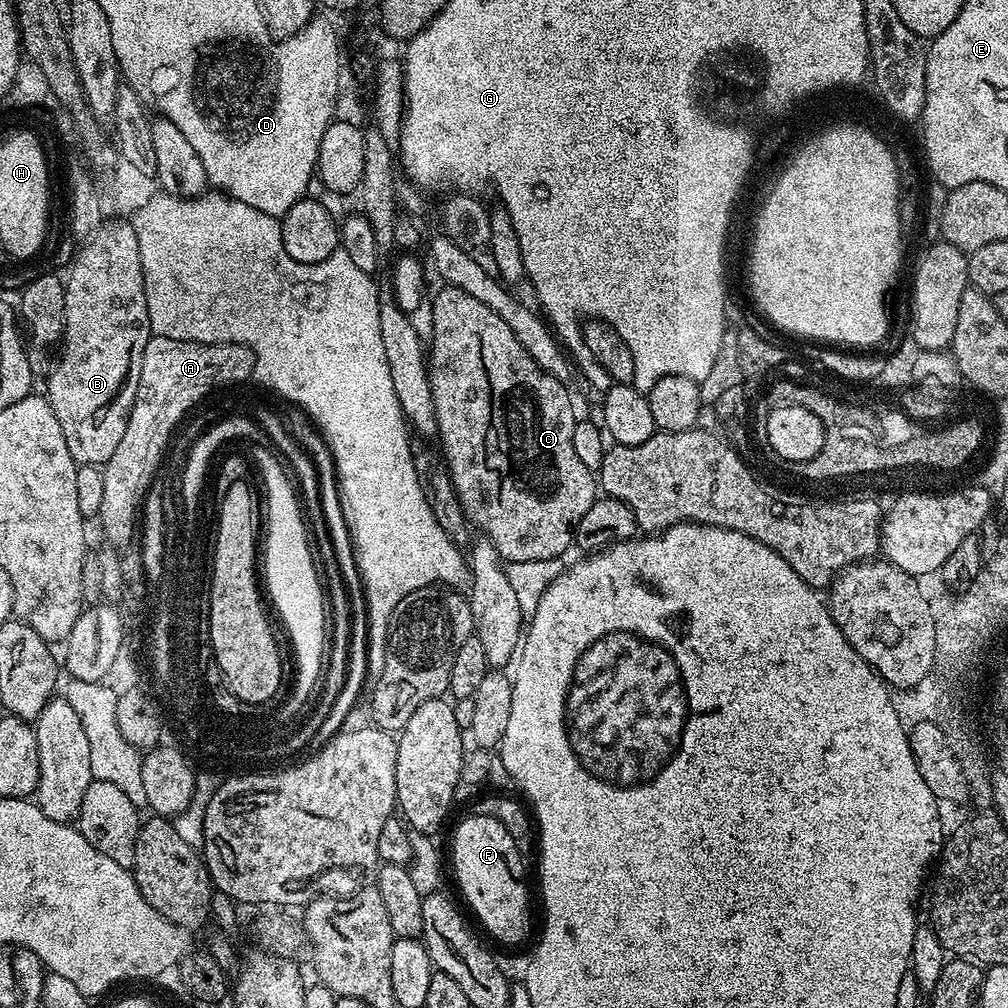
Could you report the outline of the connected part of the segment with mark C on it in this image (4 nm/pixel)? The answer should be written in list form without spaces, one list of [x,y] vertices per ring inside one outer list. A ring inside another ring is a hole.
[[[451,286],[442,287],[440,293],[432,300],[432,332],[430,338],[430,360],[440,360],[440,344],[444,344],[444,336],[460,336],[460,332],[464,332],[464,336],[480,336],[480,344],[482,346],[482,366],[488,375],[490,382],[490,390],[492,391],[492,427],[494,429],[494,440],[500,443],[500,452],[508,459],[508,473],[501,475],[498,480],[500,484],[500,501],[497,502],[496,508],[494,504],[494,515],[487,521],[488,527],[487,539],[497,548],[501,561],[513,564],[514,562],[538,562],[539,560],[554,560],[563,557],[563,552],[573,547],[574,529],[576,523],[582,518],[582,514],[586,514],[586,510],[590,510],[590,506],[598,499],[598,480],[594,475],[593,469],[586,467],[579,460],[578,454],[574,451],[574,426],[578,419],[576,408],[572,405],[572,396],[567,392],[565,381],[552,377],[550,374],[542,371],[538,363],[534,362],[534,358],[528,356],[522,344],[518,342],[518,338],[514,336],[514,331],[506,324],[490,307],[483,305],[477,298],[472,298],[470,294],[466,294],[462,289]]]

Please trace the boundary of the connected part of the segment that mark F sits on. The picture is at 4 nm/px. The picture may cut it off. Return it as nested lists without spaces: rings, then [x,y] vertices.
[[[469,814],[452,832],[452,868],[460,883],[460,892],[481,926],[504,944],[522,943],[532,928],[524,860],[514,838],[510,838],[510,830],[494,818]]]

